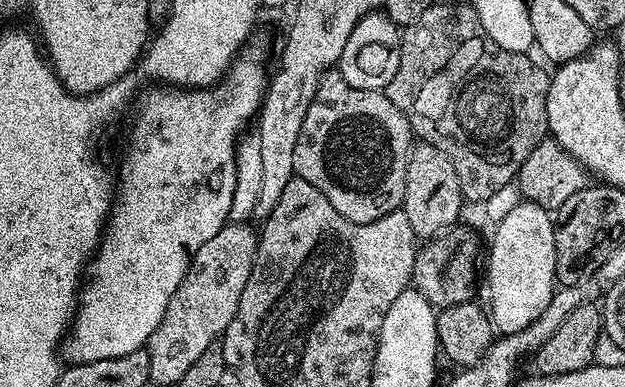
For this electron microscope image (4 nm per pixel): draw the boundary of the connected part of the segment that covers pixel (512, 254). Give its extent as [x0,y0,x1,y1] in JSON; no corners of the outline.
[487,200,558,335]

